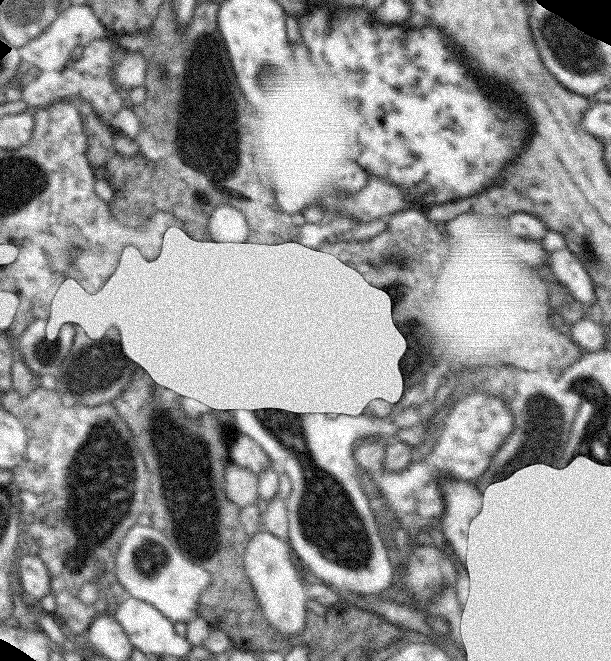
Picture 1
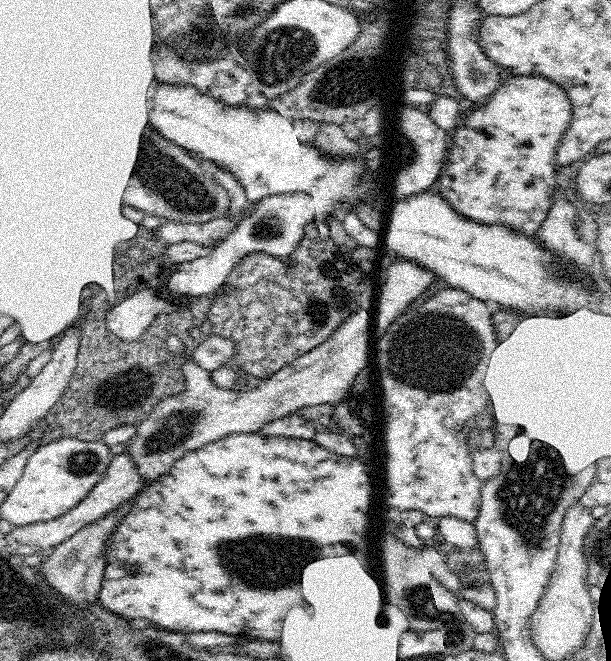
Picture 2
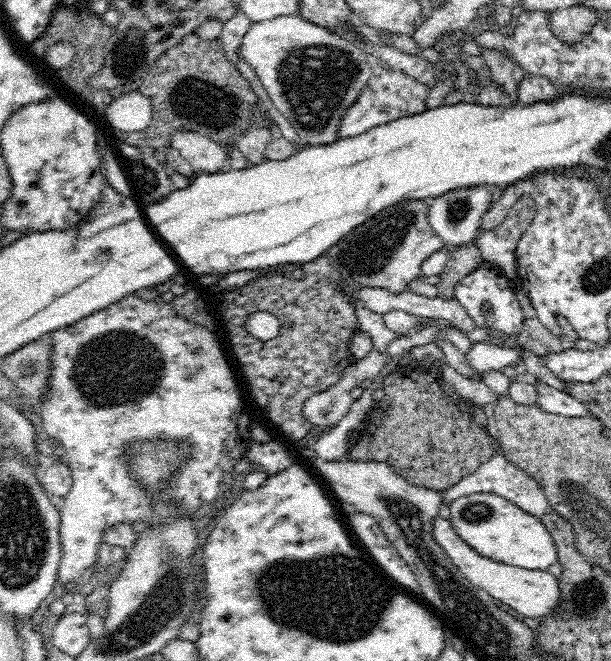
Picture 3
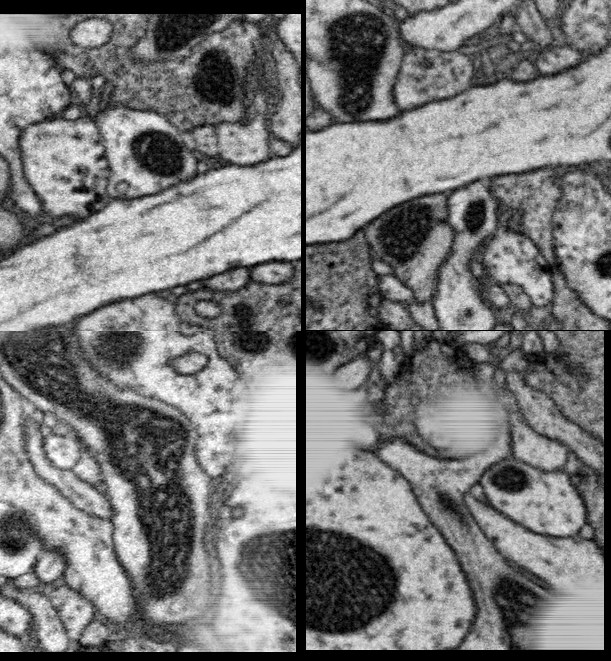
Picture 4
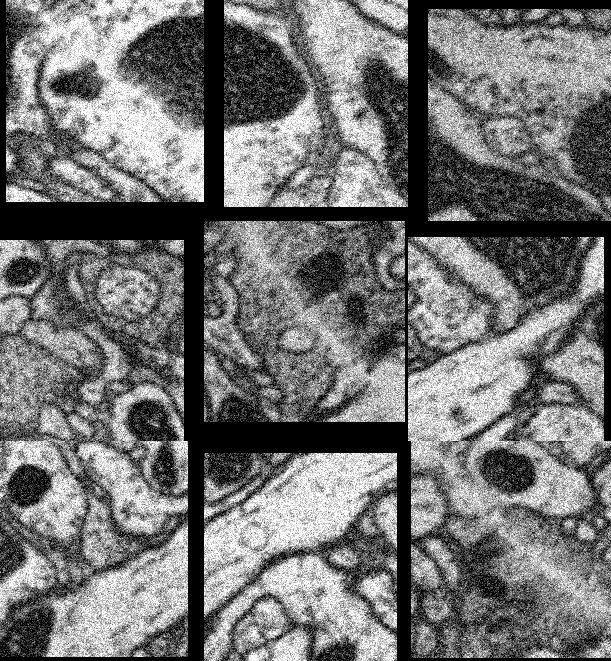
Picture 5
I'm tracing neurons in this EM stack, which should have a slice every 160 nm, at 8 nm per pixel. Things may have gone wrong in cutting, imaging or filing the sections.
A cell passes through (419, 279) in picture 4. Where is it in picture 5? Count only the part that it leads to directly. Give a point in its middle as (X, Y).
(229, 459)

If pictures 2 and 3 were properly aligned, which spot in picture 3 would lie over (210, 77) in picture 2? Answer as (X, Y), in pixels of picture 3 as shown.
(348, 128)

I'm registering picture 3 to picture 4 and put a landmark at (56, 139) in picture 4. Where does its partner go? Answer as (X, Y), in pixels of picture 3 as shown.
(54, 135)

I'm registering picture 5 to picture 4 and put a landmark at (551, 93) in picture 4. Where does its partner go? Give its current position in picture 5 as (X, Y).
(131, 630)

